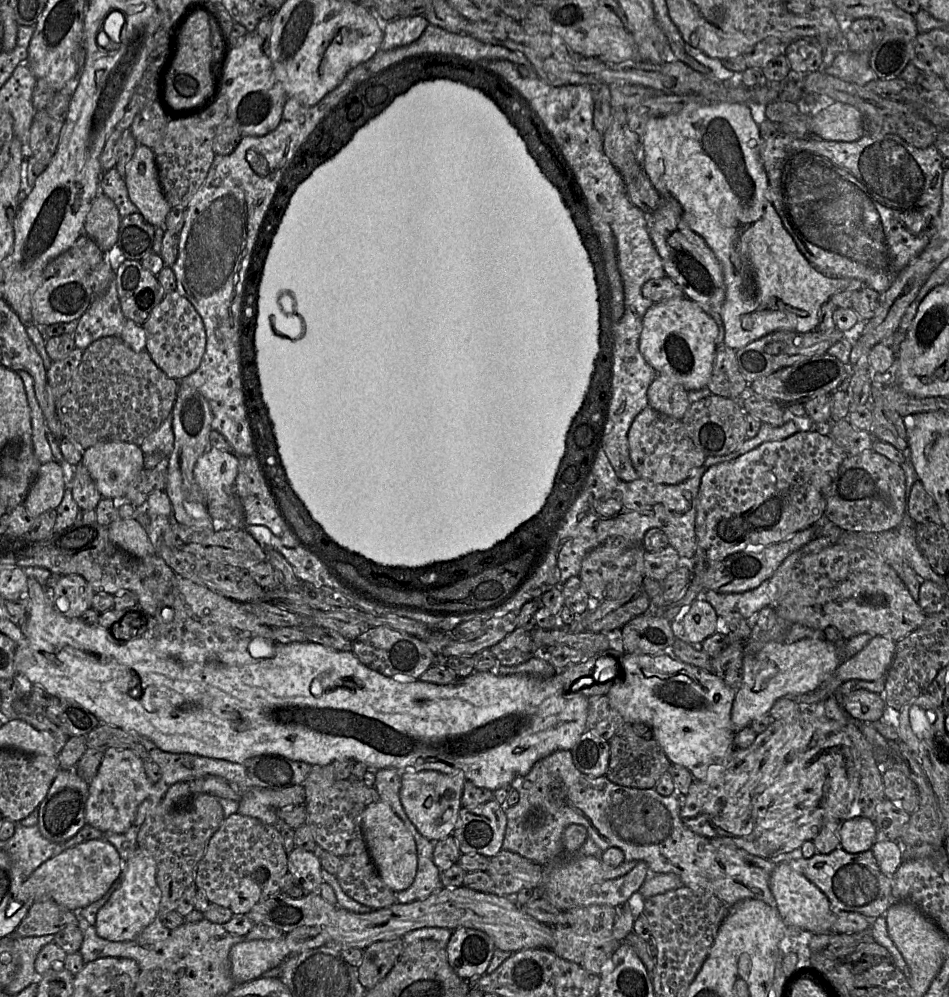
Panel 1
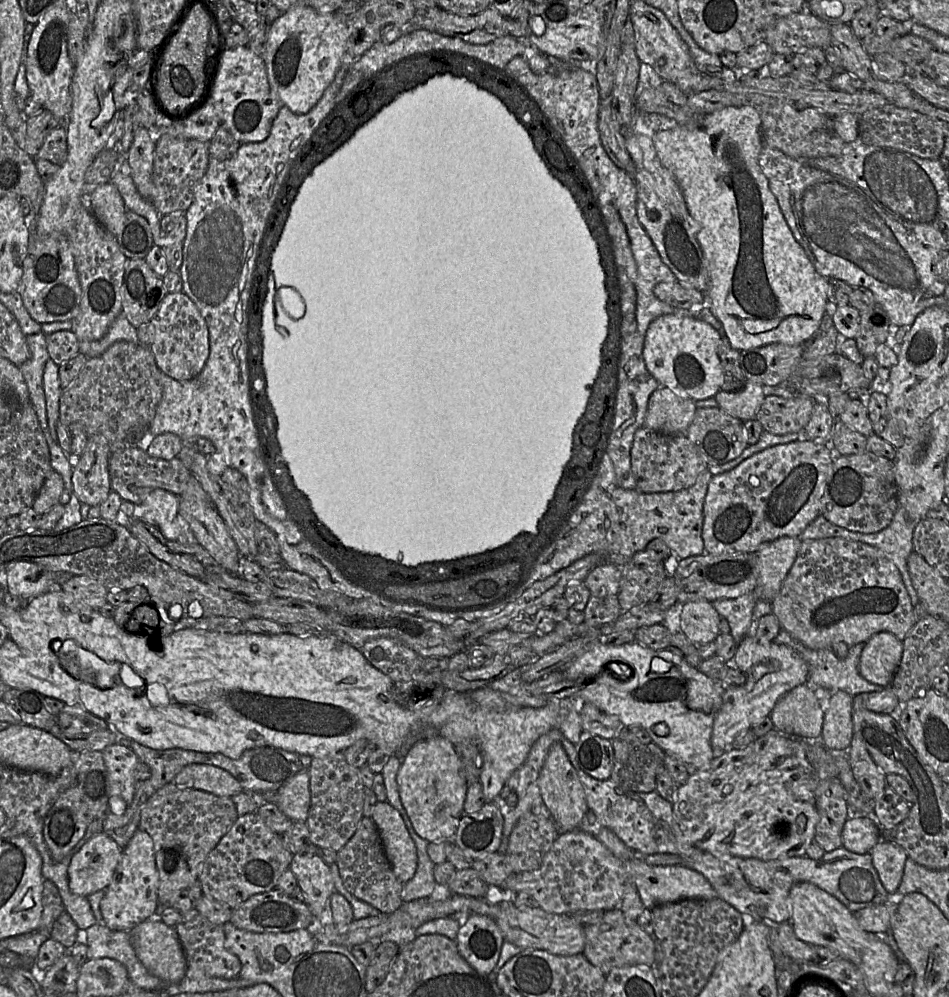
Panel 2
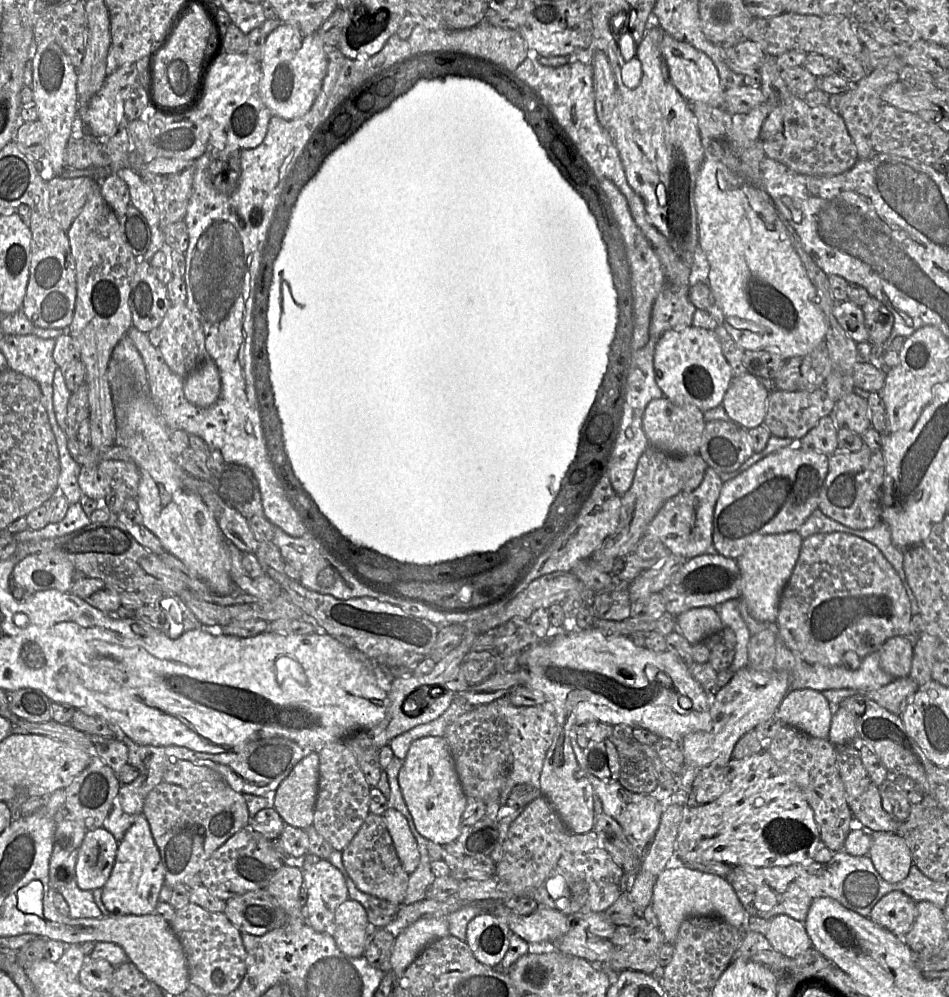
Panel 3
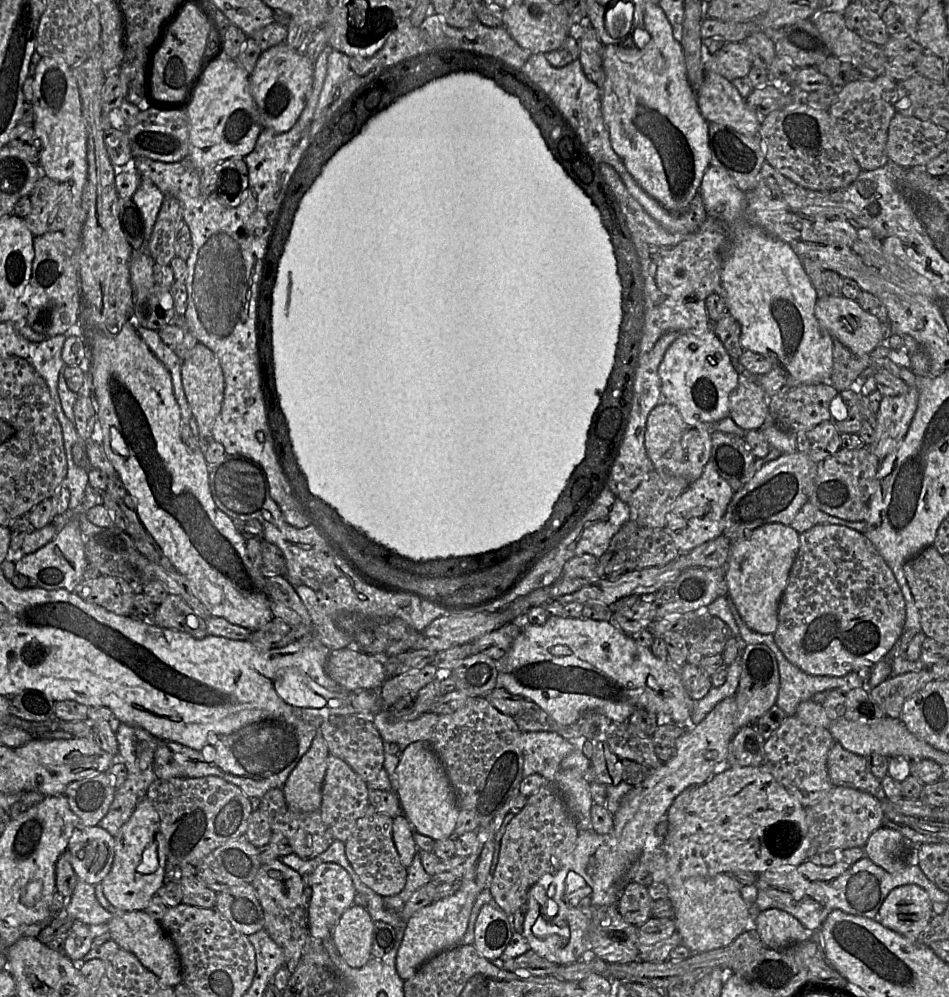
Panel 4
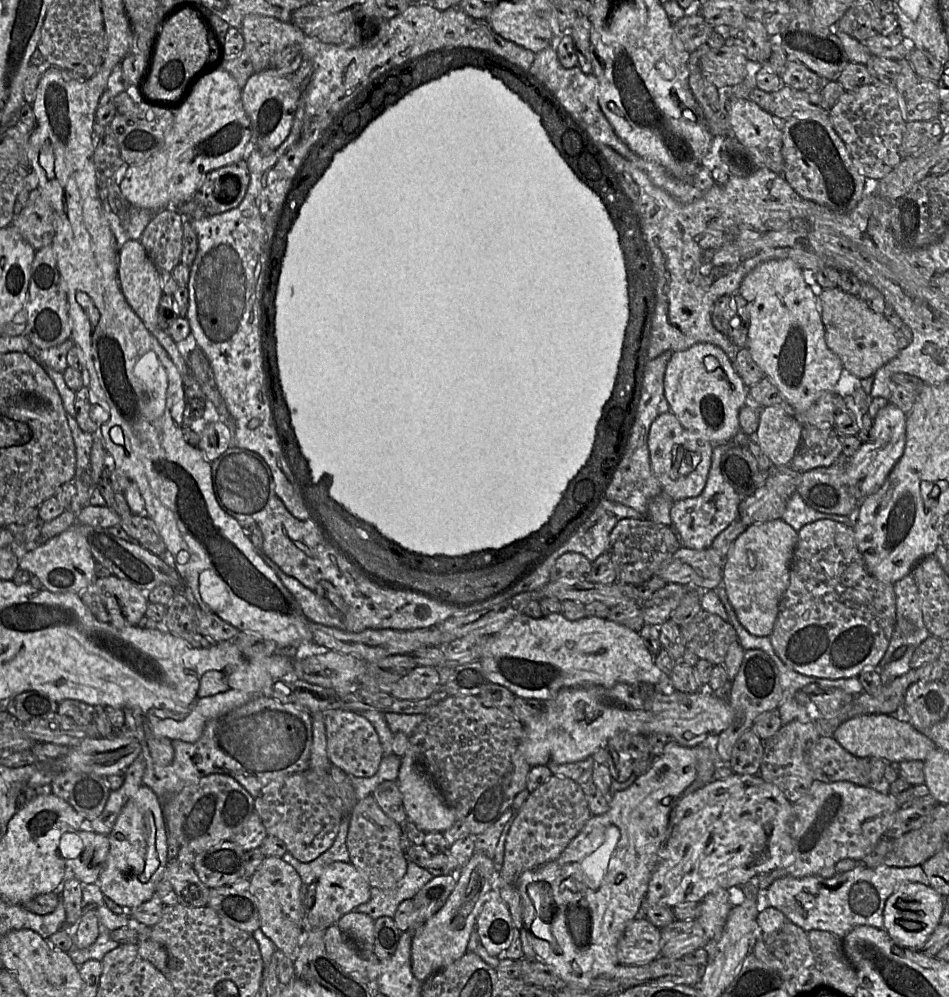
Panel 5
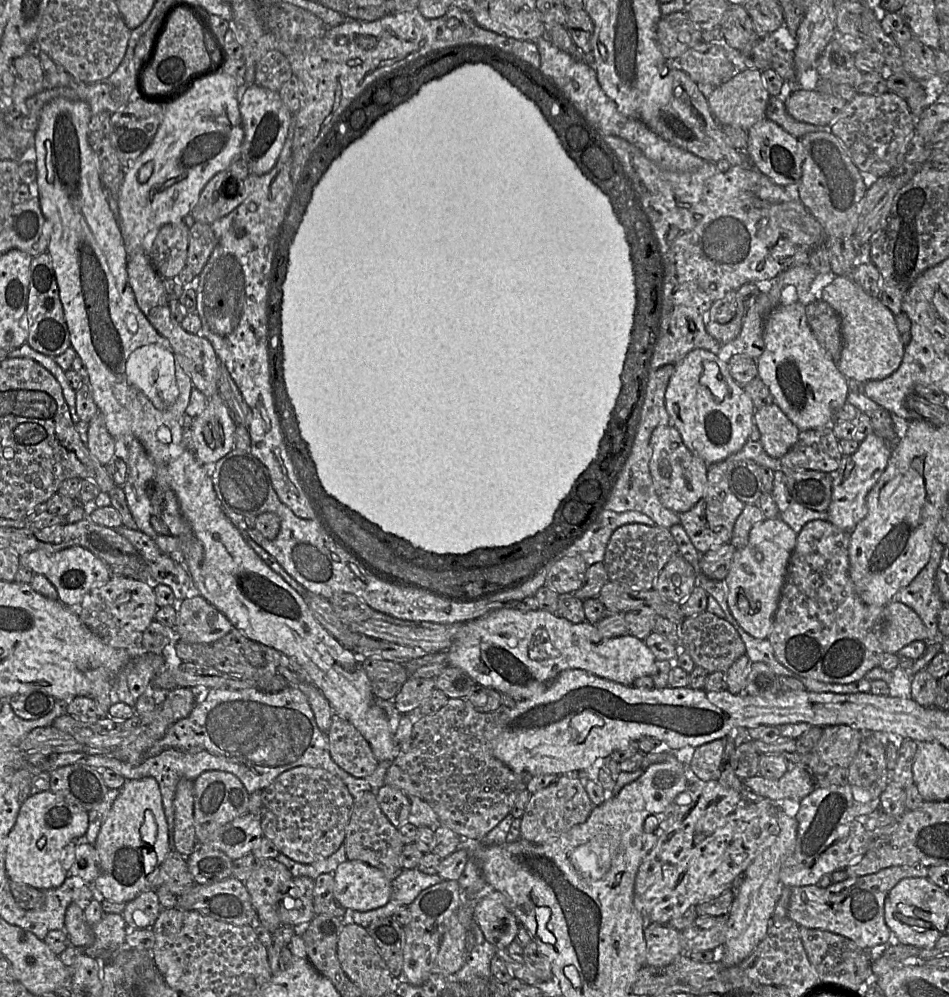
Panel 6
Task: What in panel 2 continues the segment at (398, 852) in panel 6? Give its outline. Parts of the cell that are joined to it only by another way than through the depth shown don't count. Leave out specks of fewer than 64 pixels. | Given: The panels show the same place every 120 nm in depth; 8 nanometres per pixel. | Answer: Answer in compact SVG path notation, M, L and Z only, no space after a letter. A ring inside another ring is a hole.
M371 817L361 819L354 835L337 852L337 865L345 888L354 897L370 904L381 913L392 913L404 903L401 897L404 884L393 872L378 829Z

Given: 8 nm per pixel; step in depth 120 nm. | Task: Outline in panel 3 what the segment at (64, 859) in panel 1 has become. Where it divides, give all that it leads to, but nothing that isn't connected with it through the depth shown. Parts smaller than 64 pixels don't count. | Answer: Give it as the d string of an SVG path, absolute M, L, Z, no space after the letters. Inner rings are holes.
M103 827L86 832L75 867L76 881L81 889L104 887L114 867L118 845Z

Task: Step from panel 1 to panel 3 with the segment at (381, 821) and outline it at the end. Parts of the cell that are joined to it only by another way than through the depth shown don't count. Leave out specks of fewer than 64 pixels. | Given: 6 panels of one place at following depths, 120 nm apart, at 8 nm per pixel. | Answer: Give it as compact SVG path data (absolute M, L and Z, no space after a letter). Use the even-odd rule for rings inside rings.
M388 807L382 818L393 840L395 850L406 873L411 874L419 864L419 850L407 819L394 807Z

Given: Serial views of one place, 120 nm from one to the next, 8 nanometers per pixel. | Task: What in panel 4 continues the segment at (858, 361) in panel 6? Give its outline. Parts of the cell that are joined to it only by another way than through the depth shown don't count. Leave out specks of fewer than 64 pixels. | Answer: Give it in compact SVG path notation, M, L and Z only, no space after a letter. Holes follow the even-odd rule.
M833 295L819 297L815 303L814 313L820 327L856 355L870 354L884 342L882 323L877 317L865 311L857 300Z

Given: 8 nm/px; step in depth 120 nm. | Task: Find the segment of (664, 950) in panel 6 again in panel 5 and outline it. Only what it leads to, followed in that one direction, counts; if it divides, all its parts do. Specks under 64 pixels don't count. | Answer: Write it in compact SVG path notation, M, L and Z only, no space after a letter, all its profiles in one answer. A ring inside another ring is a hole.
M645 918L633 920L619 940L617 958L622 965L645 965L661 955L660 929Z

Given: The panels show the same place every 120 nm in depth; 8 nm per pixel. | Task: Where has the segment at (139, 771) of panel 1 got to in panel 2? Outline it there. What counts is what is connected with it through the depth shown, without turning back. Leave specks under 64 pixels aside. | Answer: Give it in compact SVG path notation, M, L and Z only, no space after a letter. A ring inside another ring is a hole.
M119 743L107 746L102 755L107 771L109 798L118 797L127 806L130 805L137 786L135 770L138 757L130 748Z

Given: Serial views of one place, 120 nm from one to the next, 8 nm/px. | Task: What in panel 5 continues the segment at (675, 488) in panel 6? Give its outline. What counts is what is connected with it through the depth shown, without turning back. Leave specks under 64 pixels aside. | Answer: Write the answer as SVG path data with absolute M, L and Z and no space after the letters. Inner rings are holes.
M671 411L659 415L649 430L648 449L652 471L663 492L673 501L700 495L707 481L713 447L709 441L685 429Z

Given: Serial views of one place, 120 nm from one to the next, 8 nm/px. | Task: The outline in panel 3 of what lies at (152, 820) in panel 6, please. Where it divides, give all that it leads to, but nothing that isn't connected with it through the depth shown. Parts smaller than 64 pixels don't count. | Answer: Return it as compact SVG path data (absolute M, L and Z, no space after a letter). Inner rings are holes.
M141 814L119 842L114 867L103 887L102 900L111 915L155 913L164 883L164 867L160 852L154 842L148 821Z

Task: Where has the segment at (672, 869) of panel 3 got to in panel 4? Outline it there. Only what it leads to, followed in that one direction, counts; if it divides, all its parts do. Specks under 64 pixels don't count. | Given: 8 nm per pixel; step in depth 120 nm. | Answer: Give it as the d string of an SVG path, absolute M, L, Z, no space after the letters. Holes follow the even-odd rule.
M730 874L688 878L681 886L668 886L667 898L674 907L673 920L682 944L692 953L728 946L744 931L755 928L755 922L748 913L748 904L741 894L740 883Z

